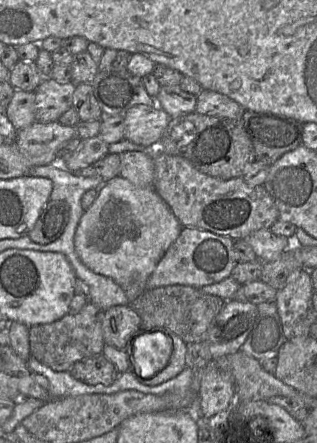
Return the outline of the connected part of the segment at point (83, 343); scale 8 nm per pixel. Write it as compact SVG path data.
M88 302L76 314L69 312L55 322L31 326L29 329L31 355L54 371L69 371L76 362L102 354L105 346L102 319L103 309Z

